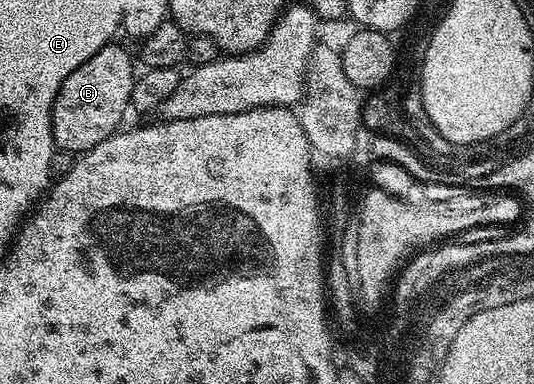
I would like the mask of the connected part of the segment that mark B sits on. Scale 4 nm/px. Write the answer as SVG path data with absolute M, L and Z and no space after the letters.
M112 41L101 49L97 49L97 53L93 53L93 57L89 57L89 61L77 65L77 69L73 69L73 73L69 73L69 77L65 77L65 81L53 101L53 113L51 114L53 141L60 152L88 151L101 145L101 141L105 141L120 130L119 122L122 121L123 114L131 107L131 94L137 78L137 70L135 71L135 63L131 60L130 53L125 48L118 47L117 44L118 42Z

